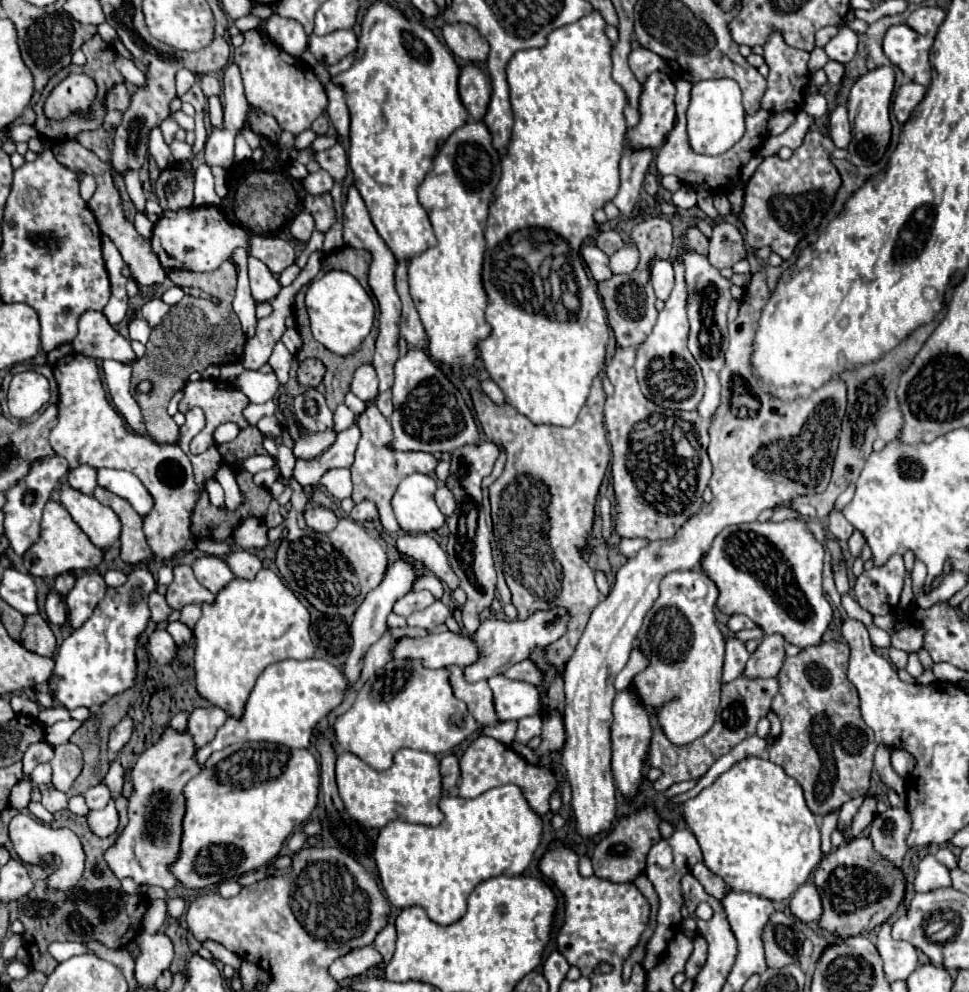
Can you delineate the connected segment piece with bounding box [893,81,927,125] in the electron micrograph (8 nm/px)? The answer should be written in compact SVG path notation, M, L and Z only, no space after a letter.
M913 81L901 85L901 89L899 89L897 97L895 97L895 103L893 103L895 117L897 117L897 121L899 121L901 125L907 123L909 115L911 115L911 113L917 109L917 105L923 101L925 93L927 93L927 87L917 85L917 83L913 83Z

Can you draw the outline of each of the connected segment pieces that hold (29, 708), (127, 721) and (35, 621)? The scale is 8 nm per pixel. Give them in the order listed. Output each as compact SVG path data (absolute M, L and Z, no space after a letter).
M13 695L11 707L17 715L27 715L27 717L33 717L33 719L39 715L39 705L33 699L23 699L19 695Z
M127 715L127 717L121 719L121 723L109 735L109 749L111 749L111 753L119 753L129 743L131 733L133 733L133 719Z
M29 615L21 633L21 645L37 655L53 657L55 653L55 635L49 629L49 623L41 615Z

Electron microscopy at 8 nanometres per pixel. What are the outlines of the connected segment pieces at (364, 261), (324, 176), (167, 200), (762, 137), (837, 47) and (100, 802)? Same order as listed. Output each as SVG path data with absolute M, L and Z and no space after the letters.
M341 247L339 251L325 255L323 263L335 263L335 269L351 273L365 287L371 298L374 298L369 285L367 285L367 273L369 273L369 265L371 265L371 253L369 251L353 249L353 247Z
M319 169L317 173L309 173L303 179L303 187L311 195L321 195L333 187L333 177L325 169Z
M177 165L173 169L161 171L159 179L153 183L155 195L163 209L179 209L193 205L193 175L187 175Z
M677 79L677 95L675 95L675 105L677 105L677 121L673 131L669 133L667 141L659 147L655 165L659 175L677 175L683 183L689 185L699 185L703 191L709 193L727 193L733 187L737 187L741 183L741 169L747 165L747 161L751 157L755 157L761 149L761 145L767 141L769 131L767 131L767 119L769 113L759 109L755 115L747 115L747 131L741 137L739 143L735 143L729 151L725 151L723 155L717 157L707 157L707 155L697 155L691 151L689 143L687 143L687 131L685 131L685 111L689 107L689 95L691 95L691 83L685 79Z
M841 27L839 33L825 45L825 53L829 55L829 59L845 65L855 57L857 43L859 43L859 37L849 27Z
M99 783L99 785L95 785L93 789L89 789L89 791L85 793L85 799L87 799L89 809L103 809L103 807L109 803L111 795L109 795L107 785Z

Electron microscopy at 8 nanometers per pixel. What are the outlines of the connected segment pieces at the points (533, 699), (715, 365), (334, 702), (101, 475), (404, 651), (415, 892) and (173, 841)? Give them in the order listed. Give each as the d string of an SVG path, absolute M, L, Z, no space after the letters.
M505 675L489 679L489 687L495 695L495 711L501 721L519 721L529 715L541 715L541 693L535 685L525 681L513 681Z
M689 249L683 253L685 265L685 285L687 285L687 317L689 317L689 351L699 363L703 377L705 377L705 395L699 403L699 415L703 419L711 419L719 407L719 371L725 365L725 351L729 347L729 333L727 333L727 311L731 305L731 281L725 279L705 255Z
M325 659L279 661L267 667L257 679L243 717L239 721L229 717L225 725L219 729L217 737L205 747L197 749L195 761L205 763L213 751L243 741L269 741L291 749L307 749L313 737L313 729L323 717L327 717L331 709L335 709L343 701L345 689L347 681L343 673Z
M99 469L97 481L101 487L127 499L141 517L147 517L151 513L153 497L149 497L149 491L133 473L117 471L117 469Z
M429 633L427 637L403 637L395 643L395 659L421 659L429 669L457 665L465 669L479 659L479 647L467 633Z
M517 785L493 787L475 799L441 797L445 819L437 827L391 821L379 831L375 861L387 899L395 907L419 905L439 925L459 921L467 911L469 893L485 879L521 875L543 835L543 819L529 807Z
M167 729L157 745L139 755L131 773L133 795L129 799L129 823L115 845L105 853L107 865L119 879L131 877L137 885L175 887L177 879L169 871L169 865L177 859L181 845L181 819L185 811L183 787L201 771L193 761L193 753L193 739L187 731L177 733L175 729Z

